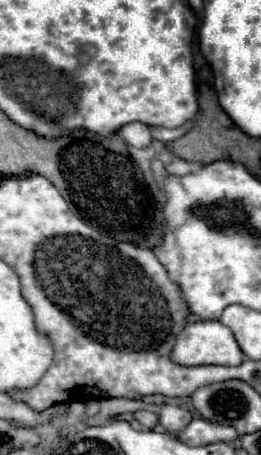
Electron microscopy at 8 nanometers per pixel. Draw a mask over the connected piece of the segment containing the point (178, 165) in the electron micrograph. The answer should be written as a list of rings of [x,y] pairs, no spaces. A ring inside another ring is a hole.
[[[177,157],[177,159],[173,159],[171,163],[167,163],[165,169],[167,169],[167,173],[173,173],[173,175],[185,175],[185,173],[193,171],[193,163]]]

